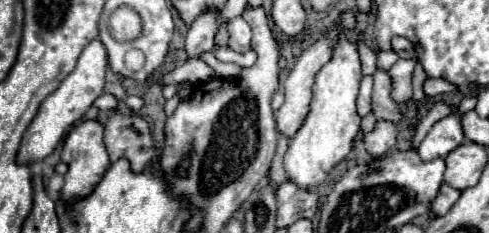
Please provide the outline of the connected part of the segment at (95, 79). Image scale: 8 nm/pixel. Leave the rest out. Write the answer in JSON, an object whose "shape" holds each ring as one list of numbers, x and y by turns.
{"shape":[[93,39,81,51,77,67,41,103,39,113,35,115,35,119,31,121,31,125,27,127,27,131,23,135,21,149,19,149,19,155,17,155,19,163,33,163,33,161,45,159,57,147,57,143,65,137,67,129,73,123,77,123,79,119,83,119,83,115,89,111,89,107,93,105,93,101,97,97,101,97,103,87,105,87,105,71,107,71,107,53,105,53,105,47,103,47,103,43,99,39]]}

